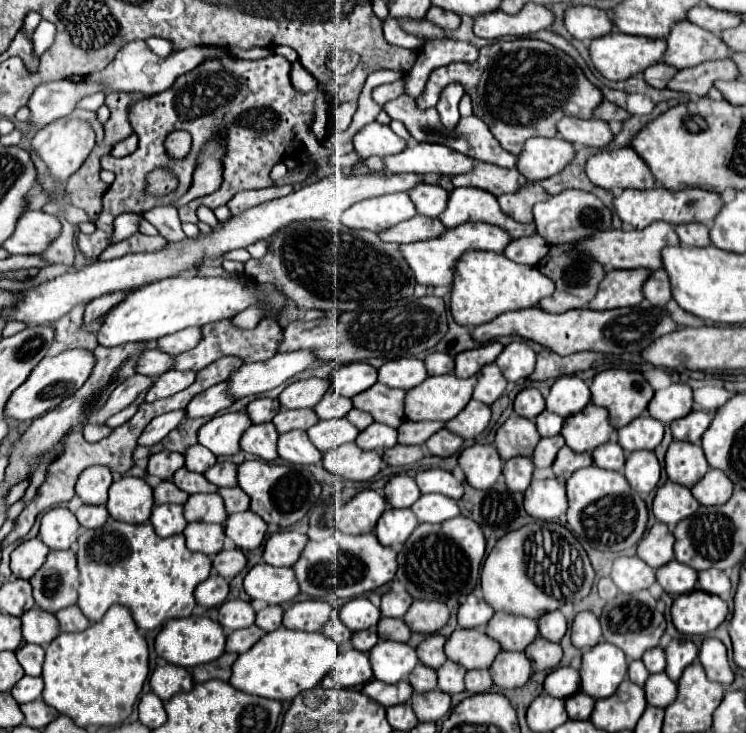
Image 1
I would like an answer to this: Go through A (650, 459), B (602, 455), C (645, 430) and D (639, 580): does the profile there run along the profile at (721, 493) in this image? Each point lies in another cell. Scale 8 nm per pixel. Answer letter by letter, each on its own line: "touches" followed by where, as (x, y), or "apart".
A: apart
B: apart
C: apart
D: apart

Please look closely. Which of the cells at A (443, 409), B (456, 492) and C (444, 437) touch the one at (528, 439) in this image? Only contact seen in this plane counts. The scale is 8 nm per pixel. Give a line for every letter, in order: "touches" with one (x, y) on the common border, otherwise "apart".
A: apart
B: apart
C: apart

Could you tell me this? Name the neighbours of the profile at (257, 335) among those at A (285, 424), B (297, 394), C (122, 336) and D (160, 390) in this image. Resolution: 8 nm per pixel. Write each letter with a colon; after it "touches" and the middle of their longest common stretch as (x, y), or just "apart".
A: apart
B: apart
C: touches (216, 321)
D: touches (184, 370)

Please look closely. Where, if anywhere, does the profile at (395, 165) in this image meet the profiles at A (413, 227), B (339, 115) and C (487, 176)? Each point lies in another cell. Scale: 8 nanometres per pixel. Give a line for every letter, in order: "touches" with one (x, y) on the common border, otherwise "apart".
A: apart
B: apart
C: touches (467, 171)

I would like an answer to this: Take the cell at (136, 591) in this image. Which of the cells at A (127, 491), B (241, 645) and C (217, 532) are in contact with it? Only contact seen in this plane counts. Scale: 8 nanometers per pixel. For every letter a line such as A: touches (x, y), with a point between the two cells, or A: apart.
A: touches (129, 523)
B: apart
C: touches (192, 550)

